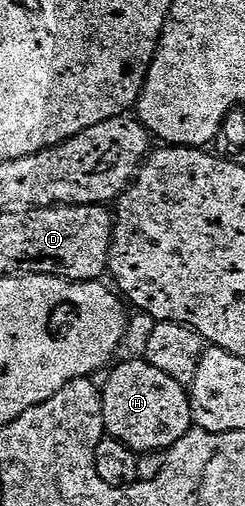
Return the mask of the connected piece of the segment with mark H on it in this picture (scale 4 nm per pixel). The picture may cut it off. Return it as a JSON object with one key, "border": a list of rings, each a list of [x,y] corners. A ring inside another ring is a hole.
{"border":[[[129,358],[124,361],[109,376],[105,388],[101,392],[101,405],[103,406],[103,418],[105,419],[106,433],[112,439],[123,442],[128,448],[138,454],[146,452],[160,452],[173,447],[179,438],[183,438],[194,427],[193,411],[189,405],[190,393],[186,385],[167,378],[155,366],[151,366],[144,358]]]}

